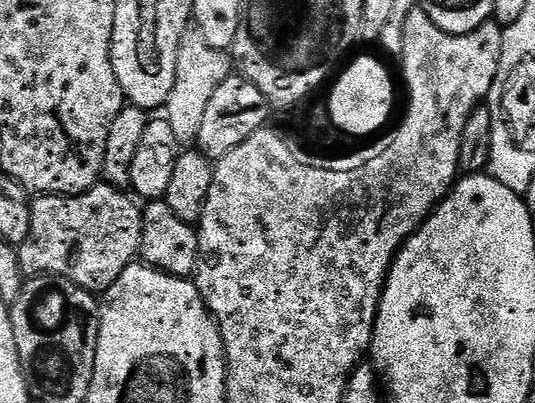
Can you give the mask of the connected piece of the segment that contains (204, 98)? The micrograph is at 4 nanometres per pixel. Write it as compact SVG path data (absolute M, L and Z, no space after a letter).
M198 31L189 32L183 37L178 47L178 63L174 67L174 87L170 87L170 95L162 106L163 120L170 123L174 139L179 145L188 147L196 142L210 98L214 96L214 91L218 91L218 86L226 83L226 79L233 76L233 73L233 58L225 50L210 47L210 43L206 43L206 39Z

